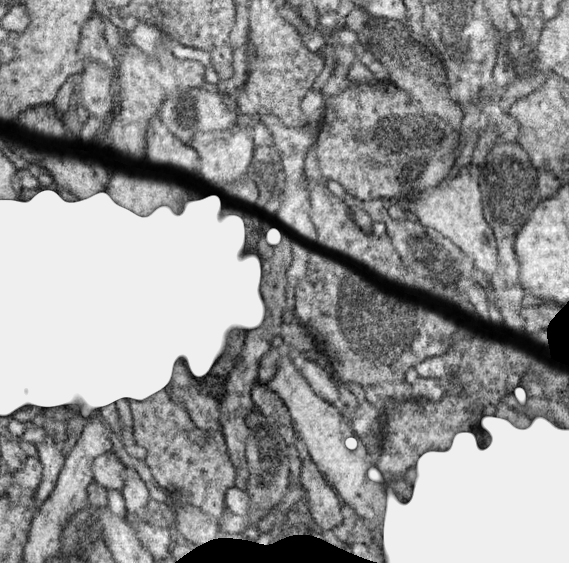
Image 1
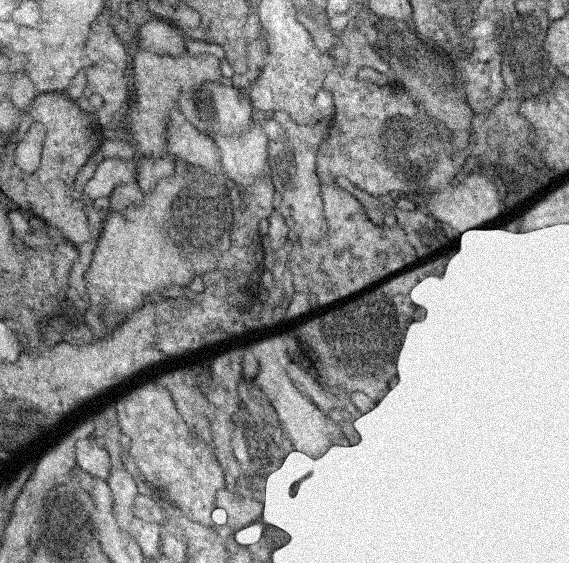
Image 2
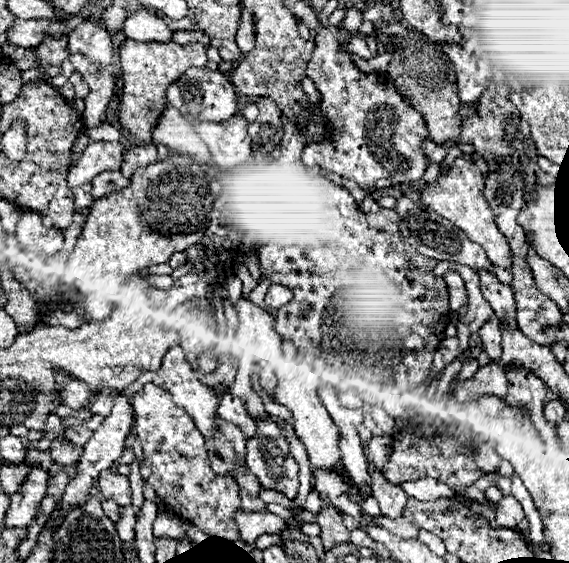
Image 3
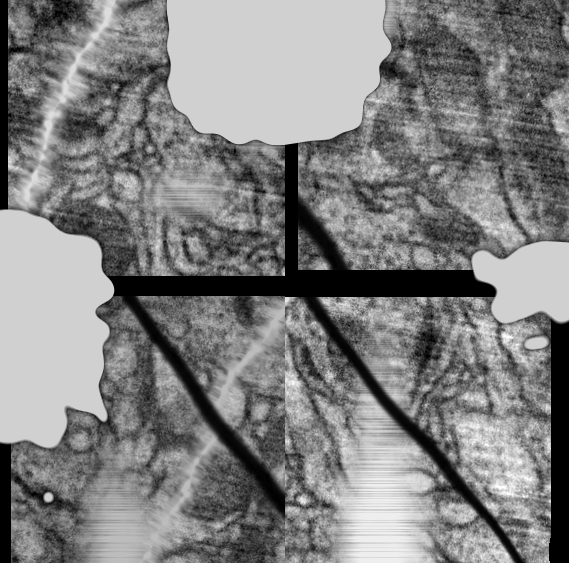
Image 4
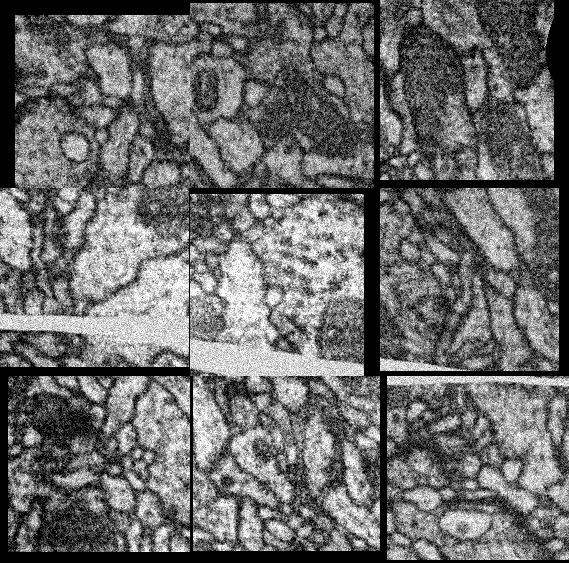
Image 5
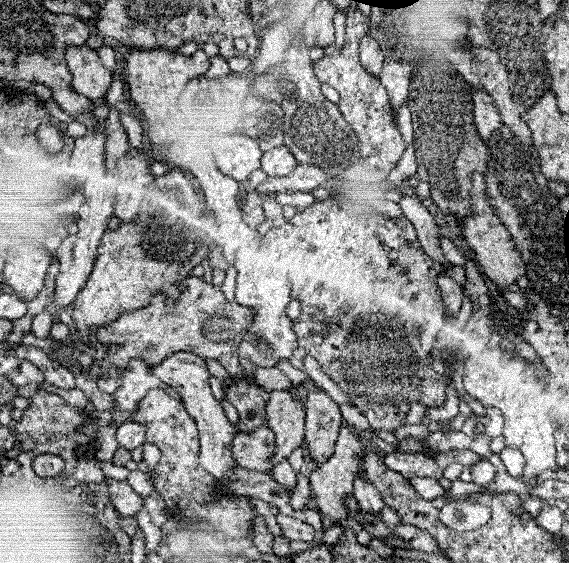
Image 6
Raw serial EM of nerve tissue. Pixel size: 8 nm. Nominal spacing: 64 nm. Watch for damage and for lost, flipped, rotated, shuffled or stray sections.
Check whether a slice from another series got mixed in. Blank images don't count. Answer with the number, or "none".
none

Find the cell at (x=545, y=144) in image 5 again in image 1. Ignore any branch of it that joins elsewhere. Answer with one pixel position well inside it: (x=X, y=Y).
(x=562, y=117)

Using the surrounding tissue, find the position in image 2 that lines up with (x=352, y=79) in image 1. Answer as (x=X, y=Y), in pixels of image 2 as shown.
(x=362, y=80)

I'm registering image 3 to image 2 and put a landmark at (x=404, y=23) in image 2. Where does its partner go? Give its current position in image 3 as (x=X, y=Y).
(x=390, y=12)

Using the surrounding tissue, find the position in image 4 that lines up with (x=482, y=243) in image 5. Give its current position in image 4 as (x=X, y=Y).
(x=498, y=248)

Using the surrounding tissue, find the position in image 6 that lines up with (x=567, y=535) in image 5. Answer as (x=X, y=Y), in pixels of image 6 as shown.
(x=568, y=529)

